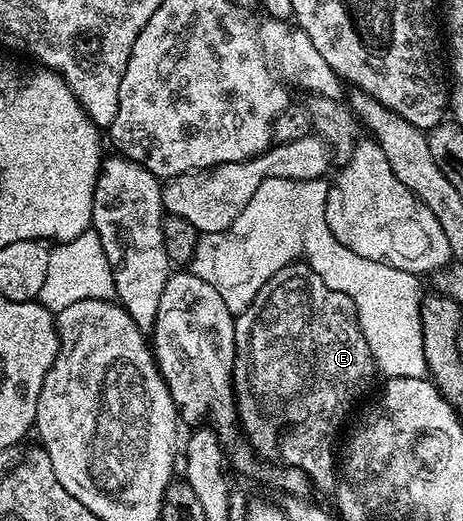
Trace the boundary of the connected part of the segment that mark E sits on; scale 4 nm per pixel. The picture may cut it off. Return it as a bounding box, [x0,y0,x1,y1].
[234,263,376,490]

